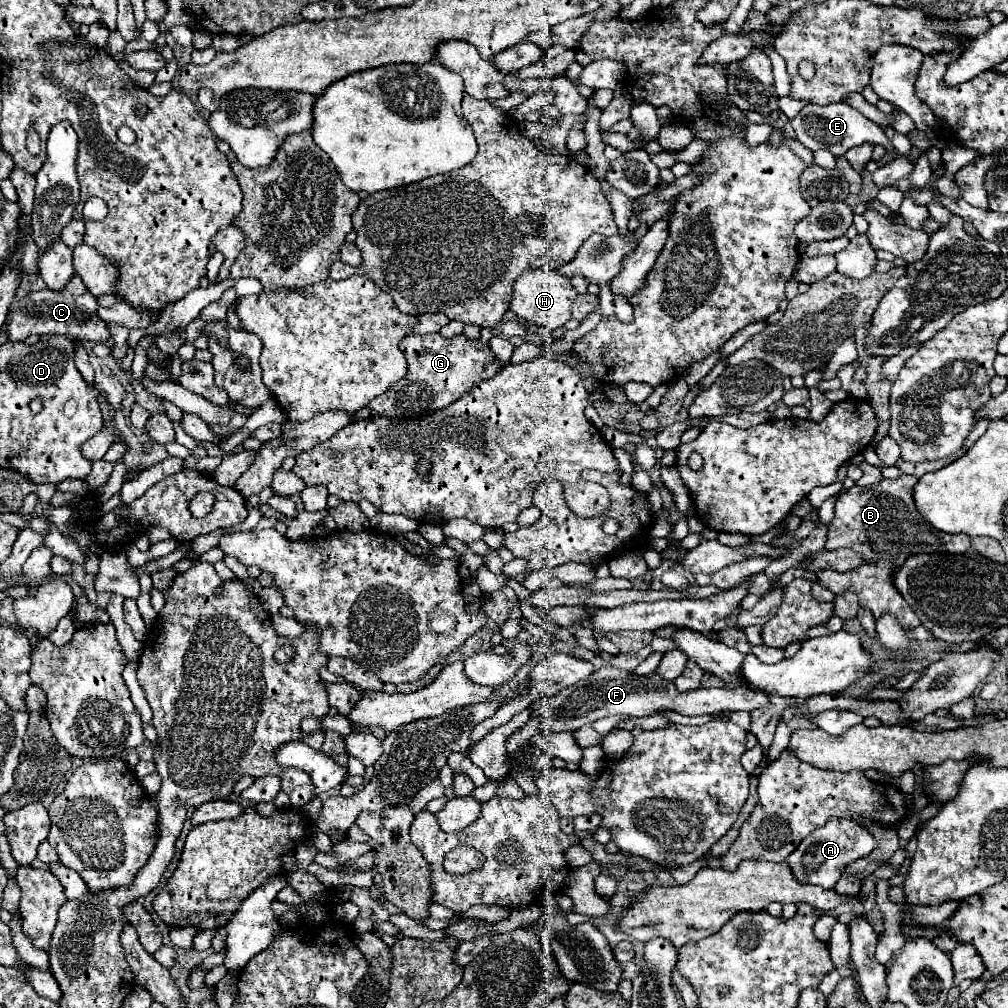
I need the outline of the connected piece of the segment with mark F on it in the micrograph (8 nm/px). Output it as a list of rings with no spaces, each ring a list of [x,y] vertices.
[[[605,666],[595,670],[591,676],[579,680],[571,688],[565,688],[561,694],[551,698],[541,698],[529,706],[531,714],[539,714],[539,732],[541,734],[557,734],[557,732],[575,732],[583,724],[595,722],[605,716],[653,716],[661,712],[677,712],[683,716],[699,716],[699,714],[717,714],[723,710],[747,710],[761,708],[769,704],[767,694],[751,692],[745,688],[697,688],[695,692],[675,692],[673,682],[663,680],[659,674],[637,676],[635,672],[619,670],[615,666]]]

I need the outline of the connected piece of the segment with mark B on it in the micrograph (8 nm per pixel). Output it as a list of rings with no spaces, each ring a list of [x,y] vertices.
[[[903,474],[897,480],[883,480],[873,486],[853,486],[845,494],[839,494],[835,502],[835,518],[829,524],[829,538],[825,546],[827,550],[849,548],[861,554],[867,562],[857,570],[849,570],[843,574],[833,570],[817,572],[819,584],[823,588],[829,588],[833,594],[841,594],[851,588],[859,596],[859,604],[863,608],[869,608],[875,618],[879,618],[883,612],[891,612],[905,628],[917,626],[919,618],[907,606],[903,596],[895,590],[891,582],[893,568],[901,566],[907,556],[917,552],[965,552],[969,548],[967,534],[939,532],[927,520],[923,520],[913,500],[915,484],[915,476]]]

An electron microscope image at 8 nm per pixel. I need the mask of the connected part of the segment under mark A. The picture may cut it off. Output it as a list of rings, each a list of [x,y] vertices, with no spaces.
[[[835,818],[827,820],[823,828],[813,830],[787,858],[787,862],[801,884],[817,884],[823,888],[833,888],[851,862],[869,856],[875,848],[877,840],[863,826],[859,826],[849,818]]]

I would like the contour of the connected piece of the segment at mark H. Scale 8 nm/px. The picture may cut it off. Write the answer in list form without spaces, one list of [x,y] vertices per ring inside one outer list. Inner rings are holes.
[[[535,268],[519,276],[513,288],[513,300],[511,300],[511,312],[515,312],[519,318],[539,324],[547,330],[555,330],[571,320],[571,304],[577,298],[577,292],[569,278],[565,278],[559,268]]]

